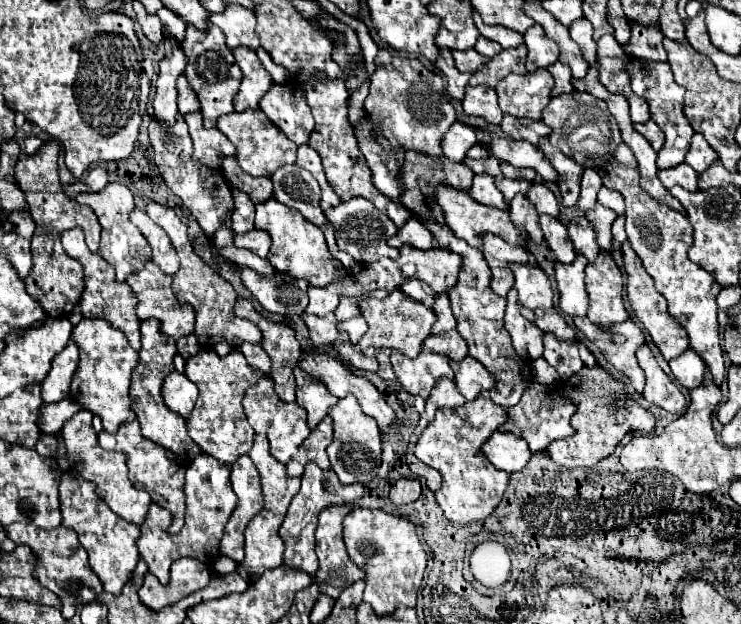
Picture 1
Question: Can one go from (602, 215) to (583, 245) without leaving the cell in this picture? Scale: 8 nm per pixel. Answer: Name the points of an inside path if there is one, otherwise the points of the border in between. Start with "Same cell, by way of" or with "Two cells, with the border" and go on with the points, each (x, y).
Two cells, with the border (585, 216), (589, 220), (589, 223), (591, 224), (593, 231), (595, 232), (596, 242), (597, 245), (600, 247), (600, 250)

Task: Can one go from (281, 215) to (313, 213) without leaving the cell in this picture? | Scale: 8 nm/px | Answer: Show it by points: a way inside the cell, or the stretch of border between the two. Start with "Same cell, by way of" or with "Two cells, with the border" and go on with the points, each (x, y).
Two cells, with the border (273, 196), (277, 198), (279, 203), (296, 209), (307, 221), (321, 229), (329, 251), (335, 259), (341, 261), (349, 273)

